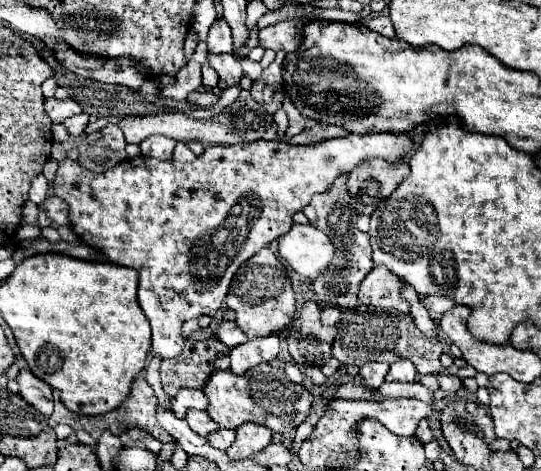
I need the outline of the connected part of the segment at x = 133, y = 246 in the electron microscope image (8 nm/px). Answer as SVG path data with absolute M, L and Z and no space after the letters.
M349 134L345 138L333 138L333 140L327 140L327 142L321 142L321 144L305 144L305 146L291 146L287 144L285 140L255 140L251 144L237 144L237 146L207 146L205 152L195 160L195 162L175 162L175 160L155 160L155 158L147 158L147 156L137 156L137 158L131 158L131 160L123 160L121 164L97 174L97 172L91 172L87 168L83 168L77 160L71 160L71 158L65 158L59 162L59 168L57 168L57 176L55 176L55 196L63 198L67 204L69 204L69 216L71 216L71 228L75 230L75 234L81 238L81 242L85 242L87 246L99 250L101 254L105 254L113 264L123 264L123 266L131 266L139 272L139 292L137 292L137 298L139 298L139 306L141 310L145 312L145 316L149 318L151 322L151 330L153 330L153 344L151 344L151 352L155 356L161 356L161 358L173 358L177 356L181 350L183 350L183 334L181 334L181 326L185 320L189 318L199 318L203 314L207 316L215 316L219 312L219 308L223 306L223 300L227 296L227 290L229 290L229 284L231 284L231 278L235 276L237 268L249 260L253 254L257 254L263 246L267 246L269 242L273 242L275 238L283 236L293 220L291 216L299 210L303 210L313 194L317 192L325 192L333 180L343 174L343 172L351 172L357 164L361 164L365 158L385 158L389 162L395 162L397 158L401 158L405 152L409 152L411 148L411 138L407 134L365 134L365 136L357 136L357 134Z

